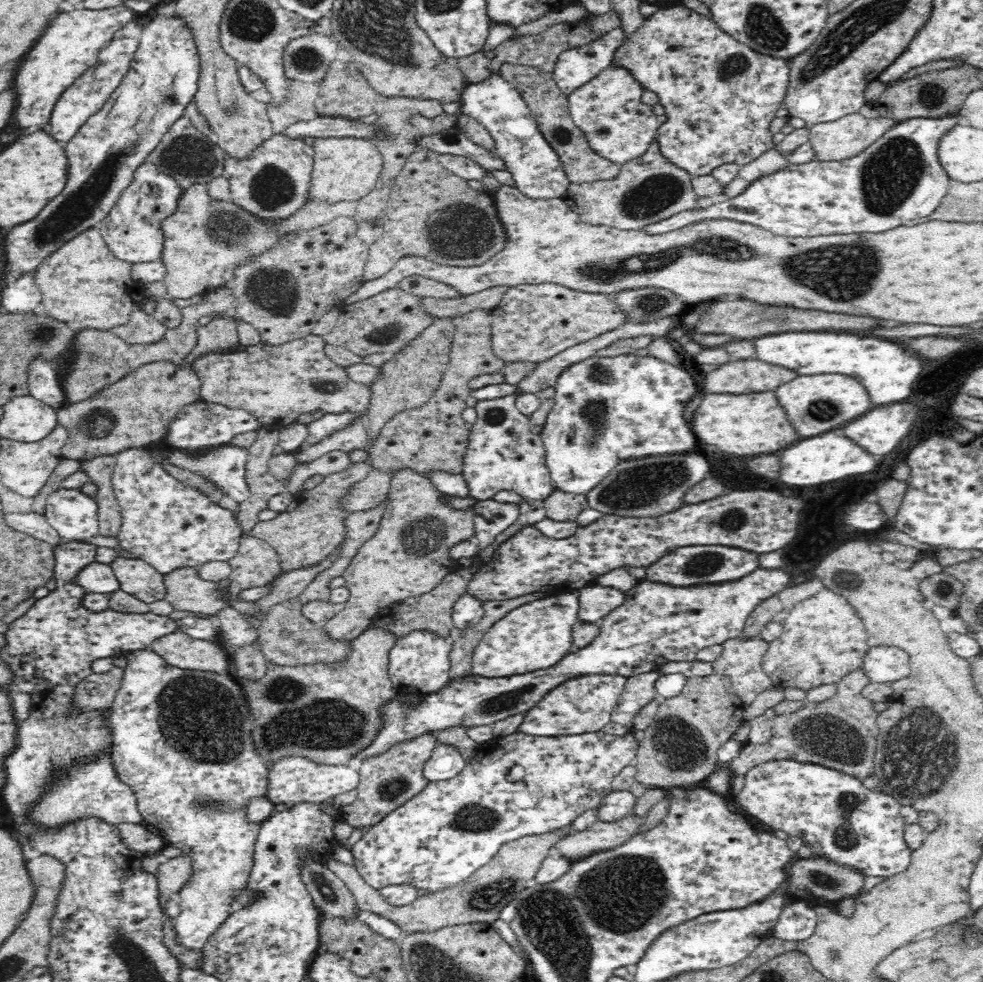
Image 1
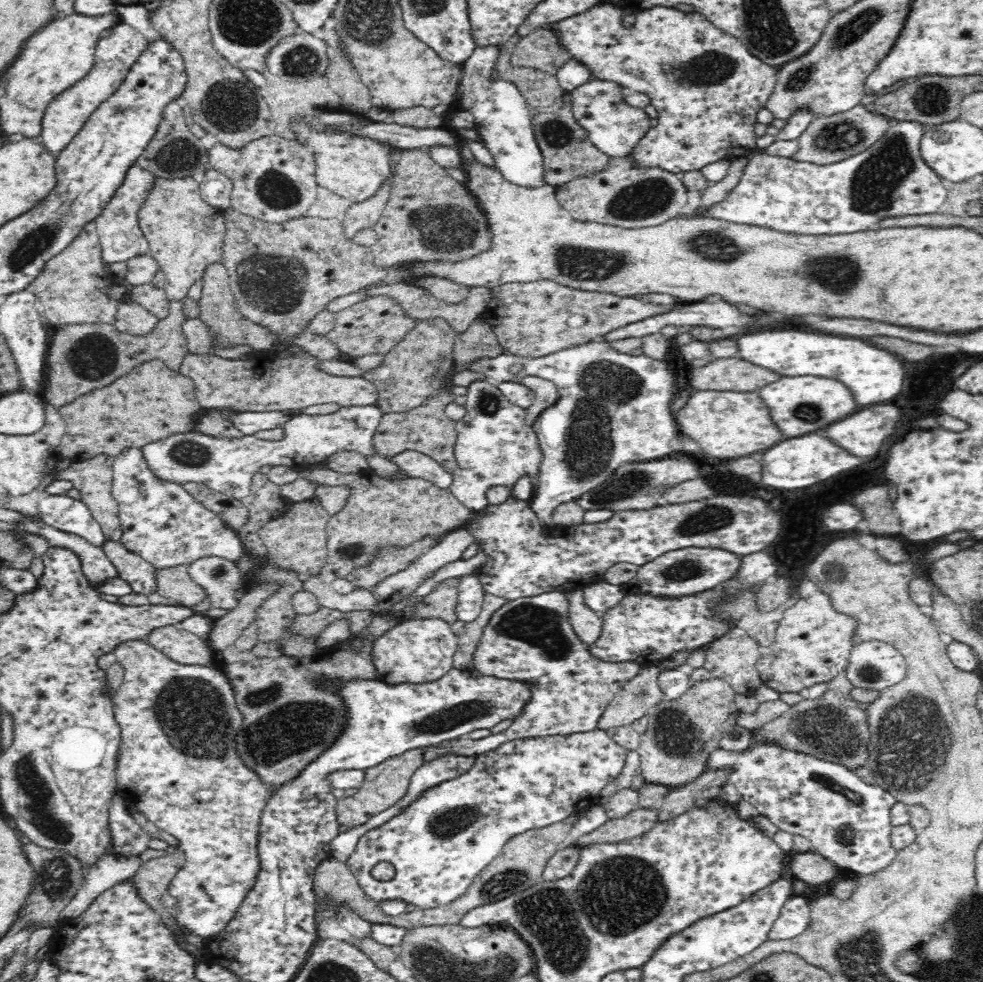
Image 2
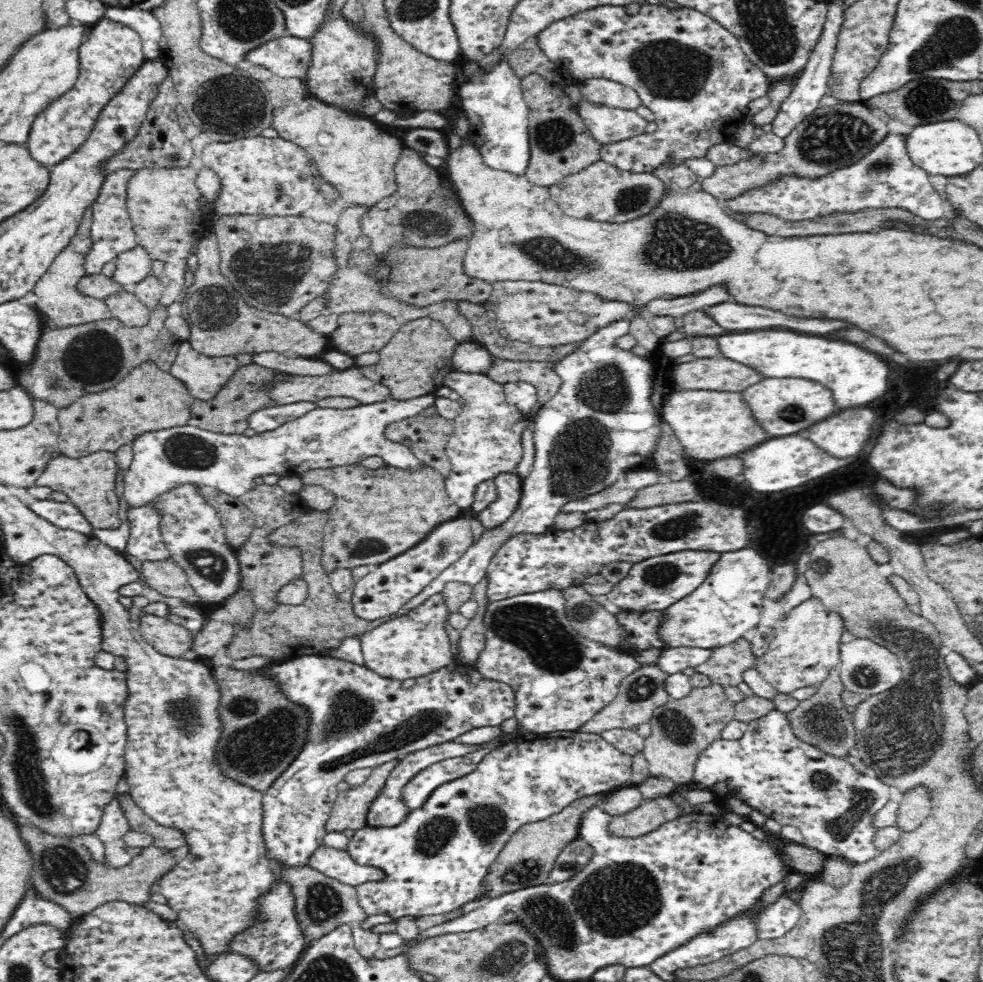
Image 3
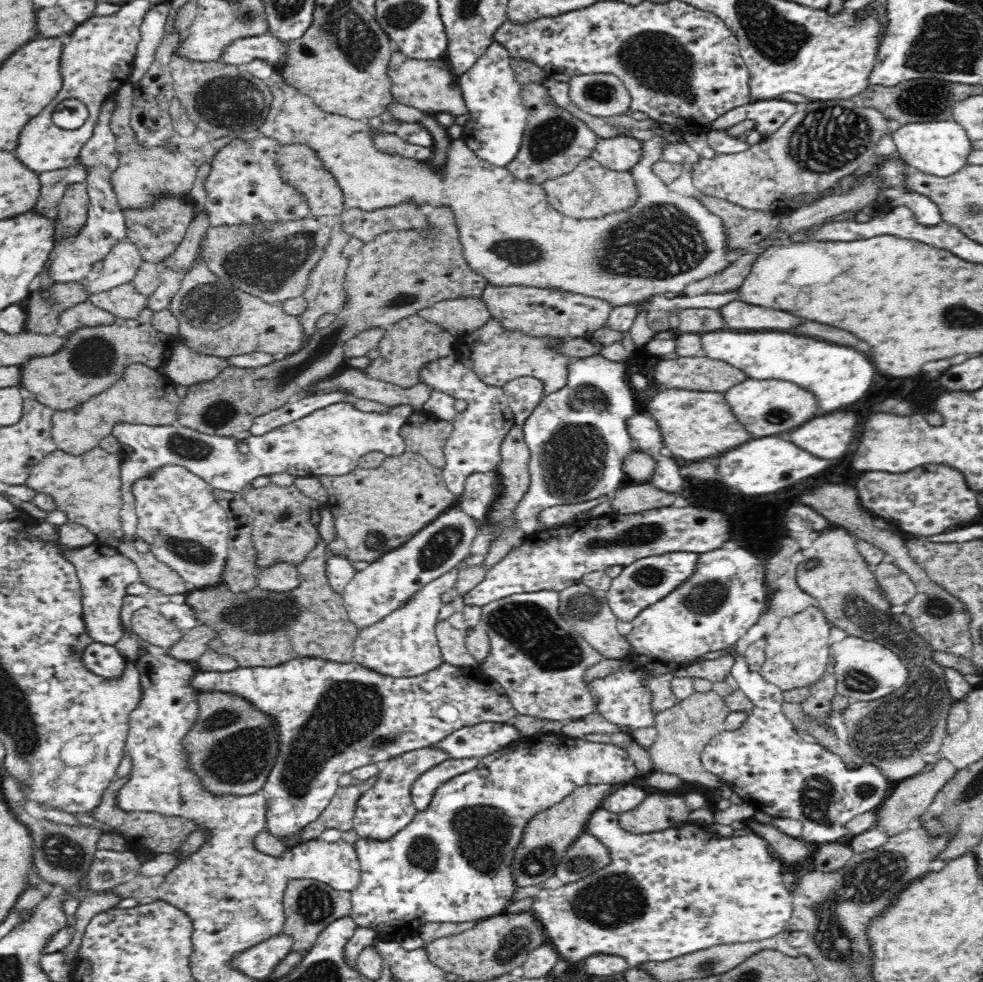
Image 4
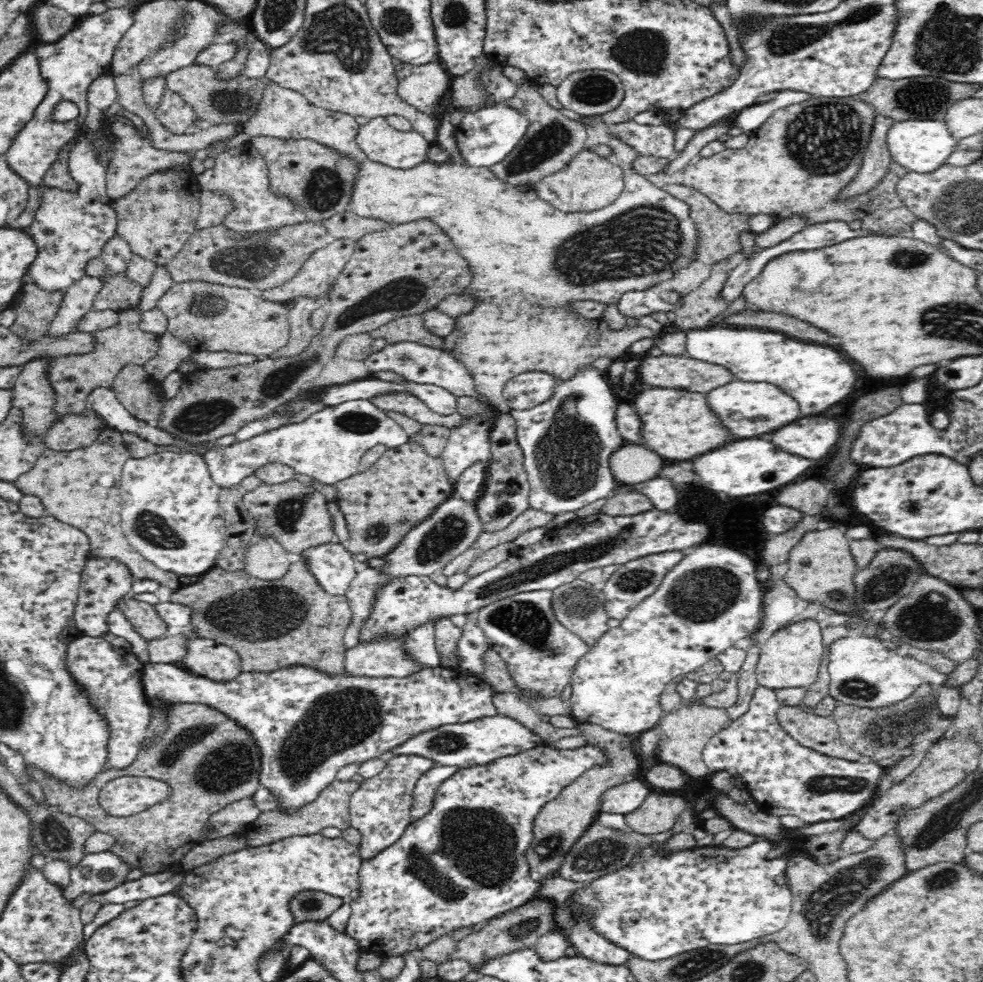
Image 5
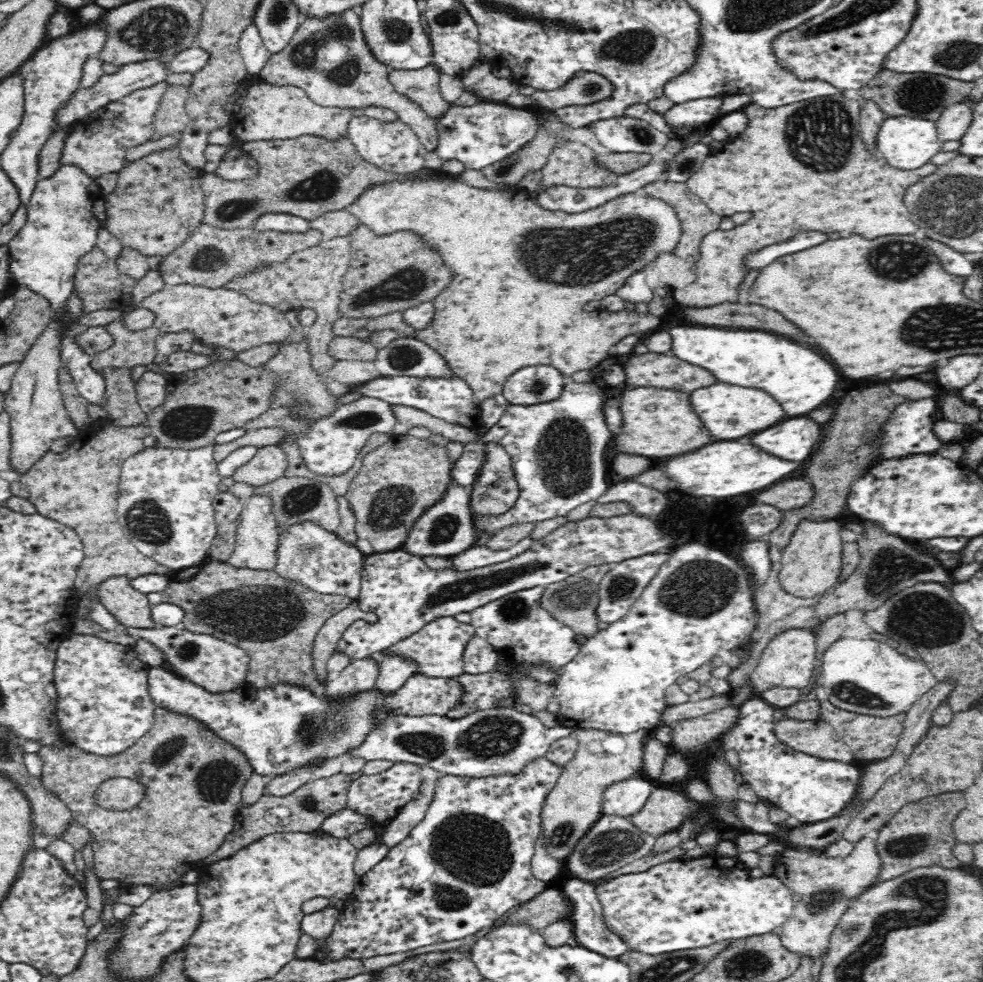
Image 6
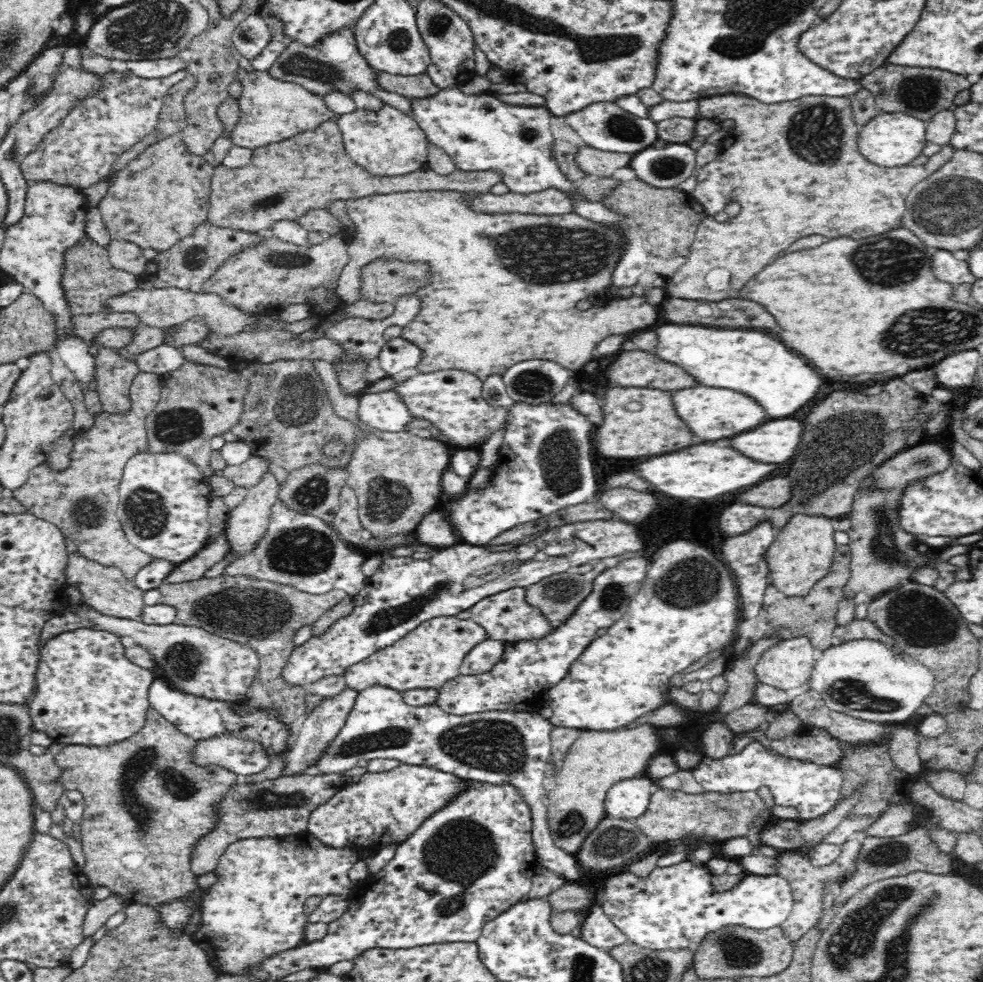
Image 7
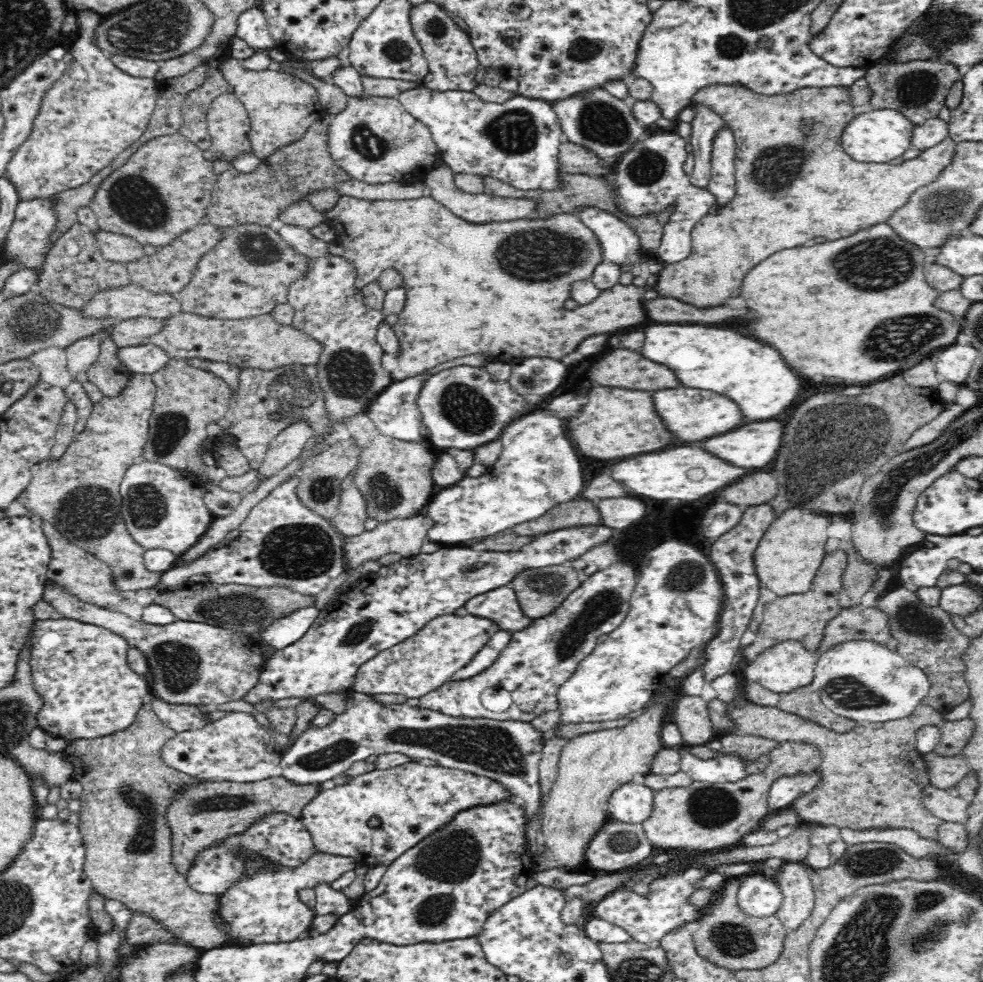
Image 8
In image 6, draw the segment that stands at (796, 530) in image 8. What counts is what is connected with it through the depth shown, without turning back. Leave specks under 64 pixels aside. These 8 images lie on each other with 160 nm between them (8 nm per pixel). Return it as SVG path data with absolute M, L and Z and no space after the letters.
M802 520L790 542L781 552L782 568L779 572L781 587L798 598L813 601L831 592L840 583L843 567L843 540L840 532L843 527L838 520Z

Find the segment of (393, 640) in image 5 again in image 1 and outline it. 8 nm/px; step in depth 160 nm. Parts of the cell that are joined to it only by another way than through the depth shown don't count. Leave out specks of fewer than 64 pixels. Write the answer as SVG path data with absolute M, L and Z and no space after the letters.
M414 631L397 639L390 651L389 675L399 695L438 692L449 682L450 638L438 637L428 631Z

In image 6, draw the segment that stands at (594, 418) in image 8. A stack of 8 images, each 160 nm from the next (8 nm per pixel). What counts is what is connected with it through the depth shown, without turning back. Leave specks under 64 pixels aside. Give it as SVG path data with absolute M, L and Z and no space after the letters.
M663 388L626 390L622 394L620 410L624 416L624 426L614 436L615 447L619 452L668 458L692 452L712 442L710 432L702 428L702 420L698 420L694 408L690 408L690 396L686 392L674 392Z

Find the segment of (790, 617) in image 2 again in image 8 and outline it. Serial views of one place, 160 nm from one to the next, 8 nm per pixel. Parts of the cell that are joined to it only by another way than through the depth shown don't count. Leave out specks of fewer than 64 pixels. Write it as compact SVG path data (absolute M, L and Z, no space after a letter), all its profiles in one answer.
M785 640L749 661L748 666L744 669L744 676L748 681L761 684L766 690L789 693L811 684L817 657L818 655L808 650L800 640Z

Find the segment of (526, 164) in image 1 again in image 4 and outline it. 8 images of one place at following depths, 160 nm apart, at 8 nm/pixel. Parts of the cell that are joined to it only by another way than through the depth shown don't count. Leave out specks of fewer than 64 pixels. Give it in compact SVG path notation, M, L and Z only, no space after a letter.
M494 41L470 70L459 75L459 87L468 107L468 117L462 120L462 140L482 160L497 167L507 168L520 150L528 113L522 104L520 92L516 94L516 78L511 67L511 56L503 44Z

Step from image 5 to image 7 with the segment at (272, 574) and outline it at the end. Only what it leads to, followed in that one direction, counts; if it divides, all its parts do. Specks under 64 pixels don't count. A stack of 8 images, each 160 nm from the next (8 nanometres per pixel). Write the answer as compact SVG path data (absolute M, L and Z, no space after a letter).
M270 471L263 474L262 480L259 480L259 483L247 488L248 494L246 494L244 500L238 506L232 509L232 514L230 514L228 521L226 537L230 545L229 552L224 556L224 559L217 562L204 573L206 578L216 578L216 576L224 574L225 568L232 561L245 557L266 534L270 519L272 518L272 507L278 501L279 488L280 483L278 479Z

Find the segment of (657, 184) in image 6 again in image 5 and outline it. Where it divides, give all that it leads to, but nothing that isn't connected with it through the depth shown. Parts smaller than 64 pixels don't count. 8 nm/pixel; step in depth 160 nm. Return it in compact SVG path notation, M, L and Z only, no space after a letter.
M670 184L664 186L663 189L674 198L683 200L690 206L690 216L694 219L698 233L700 233L700 246L698 246L698 261L700 263L713 266L715 263L720 263L734 254L743 252L742 236L754 233L749 225L750 214L726 212L711 198L684 184Z

